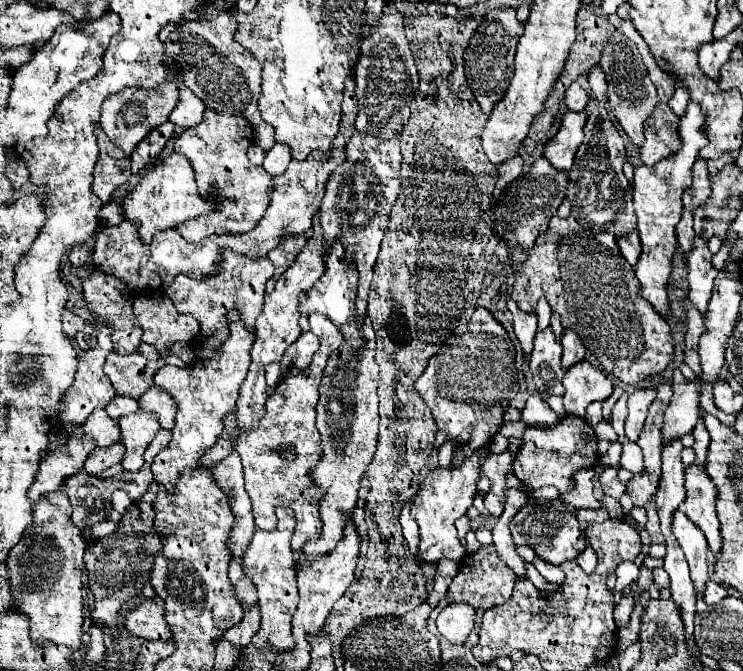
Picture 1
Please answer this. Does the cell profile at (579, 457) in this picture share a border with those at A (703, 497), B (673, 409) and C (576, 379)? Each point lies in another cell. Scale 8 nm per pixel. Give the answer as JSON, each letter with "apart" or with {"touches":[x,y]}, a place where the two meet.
{"A":"apart","B":"apart","C":{"touches":[576,415]}}

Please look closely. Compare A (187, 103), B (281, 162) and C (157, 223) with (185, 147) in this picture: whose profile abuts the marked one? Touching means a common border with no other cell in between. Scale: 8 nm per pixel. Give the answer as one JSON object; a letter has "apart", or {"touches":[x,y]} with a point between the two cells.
{"A":{"touches":[198,123]},"B":{"touches":[267,170]},"C":{"touches":[197,190]}}

